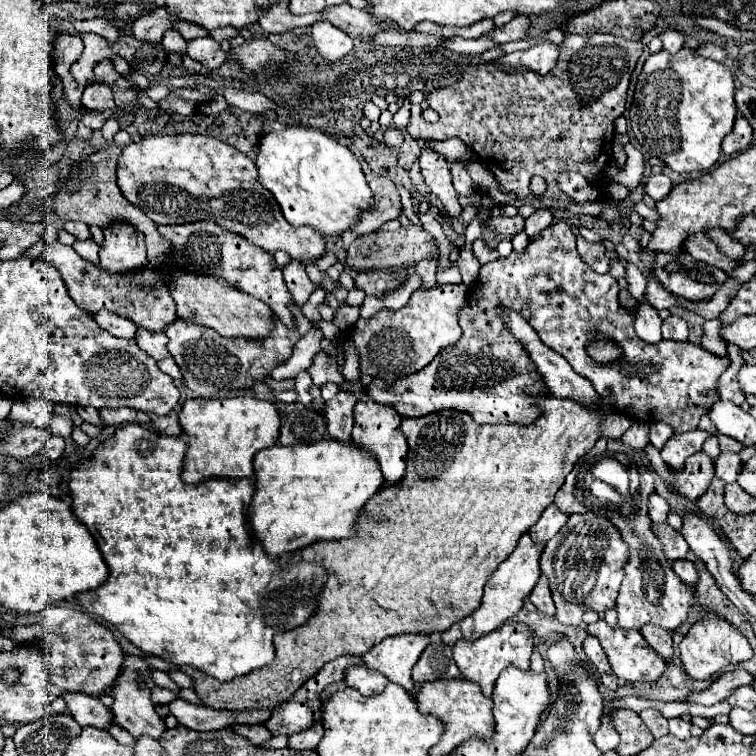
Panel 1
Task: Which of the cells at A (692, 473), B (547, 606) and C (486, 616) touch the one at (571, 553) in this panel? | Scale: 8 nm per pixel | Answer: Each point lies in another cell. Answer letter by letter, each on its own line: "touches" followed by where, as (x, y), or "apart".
A: apart
B: touches (550, 591)
C: touches (539, 559)

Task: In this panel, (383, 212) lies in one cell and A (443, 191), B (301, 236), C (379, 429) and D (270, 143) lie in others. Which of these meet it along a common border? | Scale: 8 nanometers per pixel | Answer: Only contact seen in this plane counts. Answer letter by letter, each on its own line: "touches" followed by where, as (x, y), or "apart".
A: apart
B: apart
C: apart
D: touches (368, 210)

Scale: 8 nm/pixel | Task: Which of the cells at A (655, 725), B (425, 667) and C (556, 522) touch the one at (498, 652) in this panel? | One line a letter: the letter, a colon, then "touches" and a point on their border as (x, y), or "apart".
A: apart
B: touches (455, 662)
C: apart

